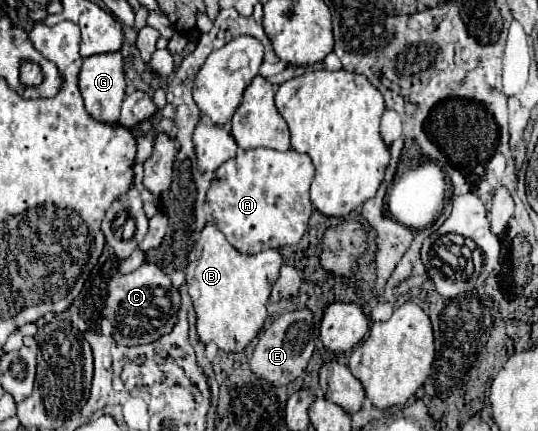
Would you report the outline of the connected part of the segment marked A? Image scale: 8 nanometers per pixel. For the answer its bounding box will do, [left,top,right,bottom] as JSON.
[208,148,314,254]

